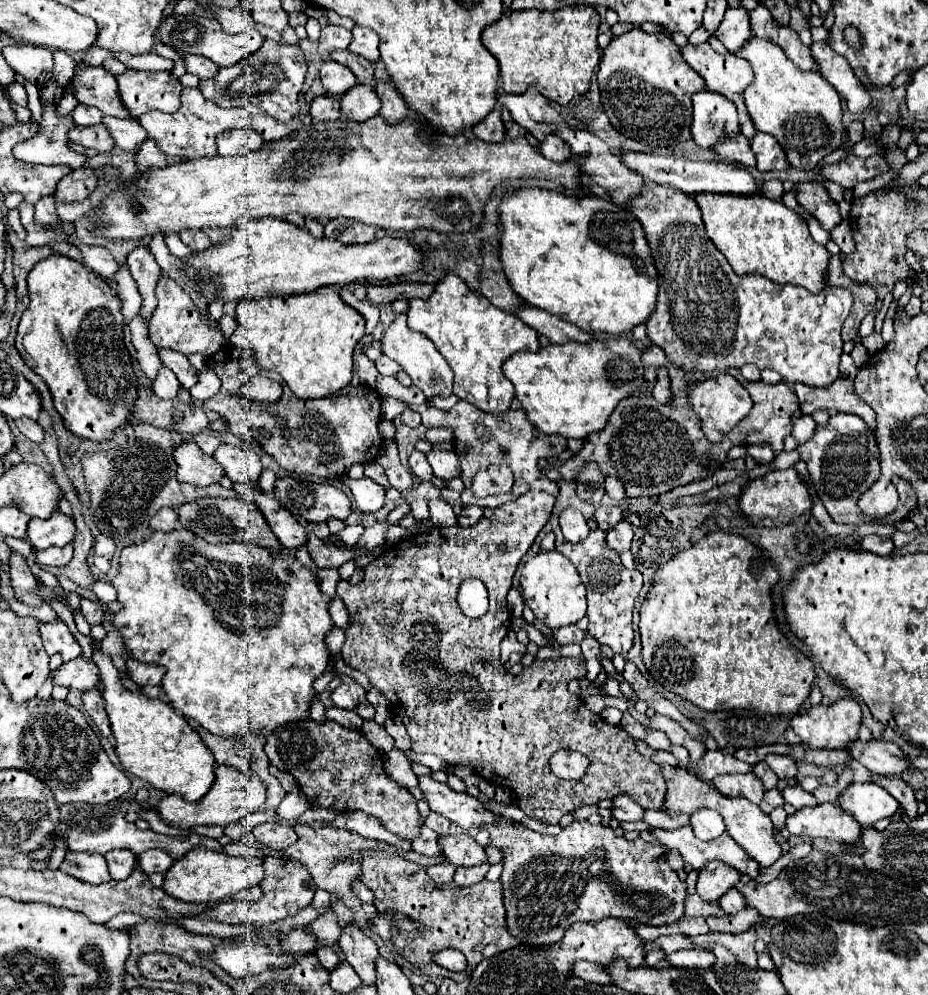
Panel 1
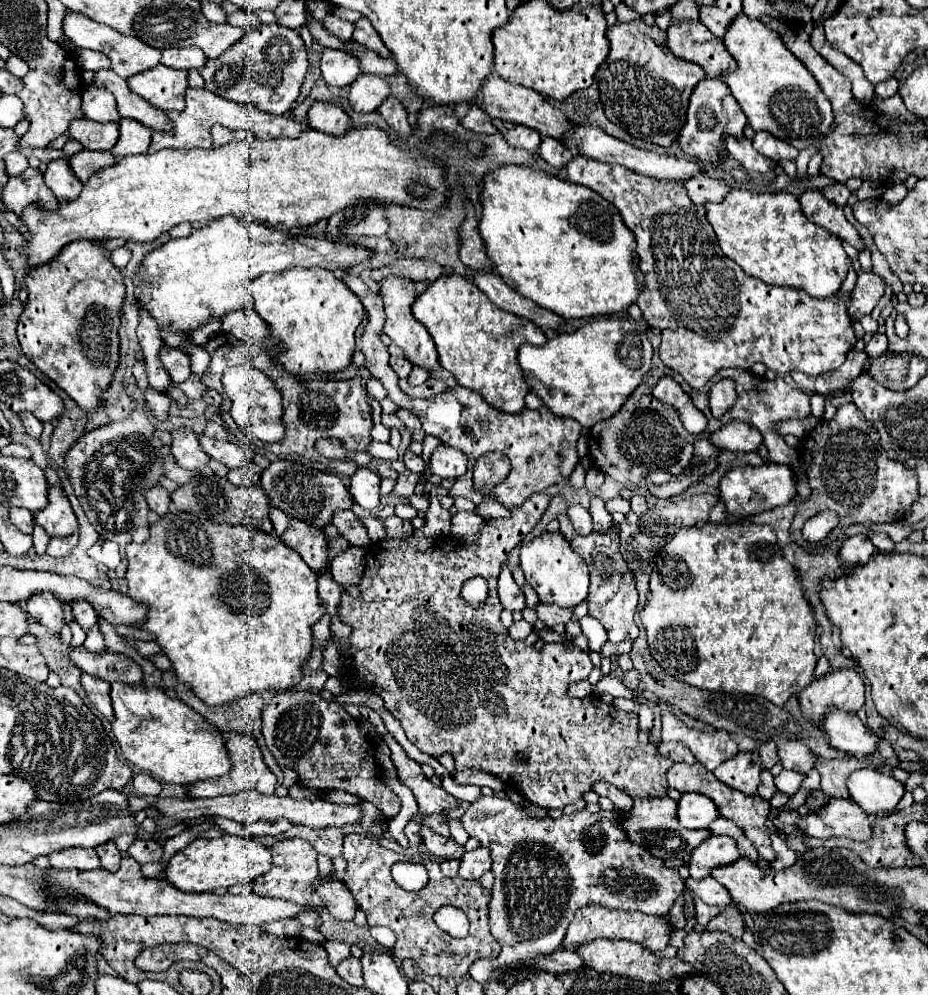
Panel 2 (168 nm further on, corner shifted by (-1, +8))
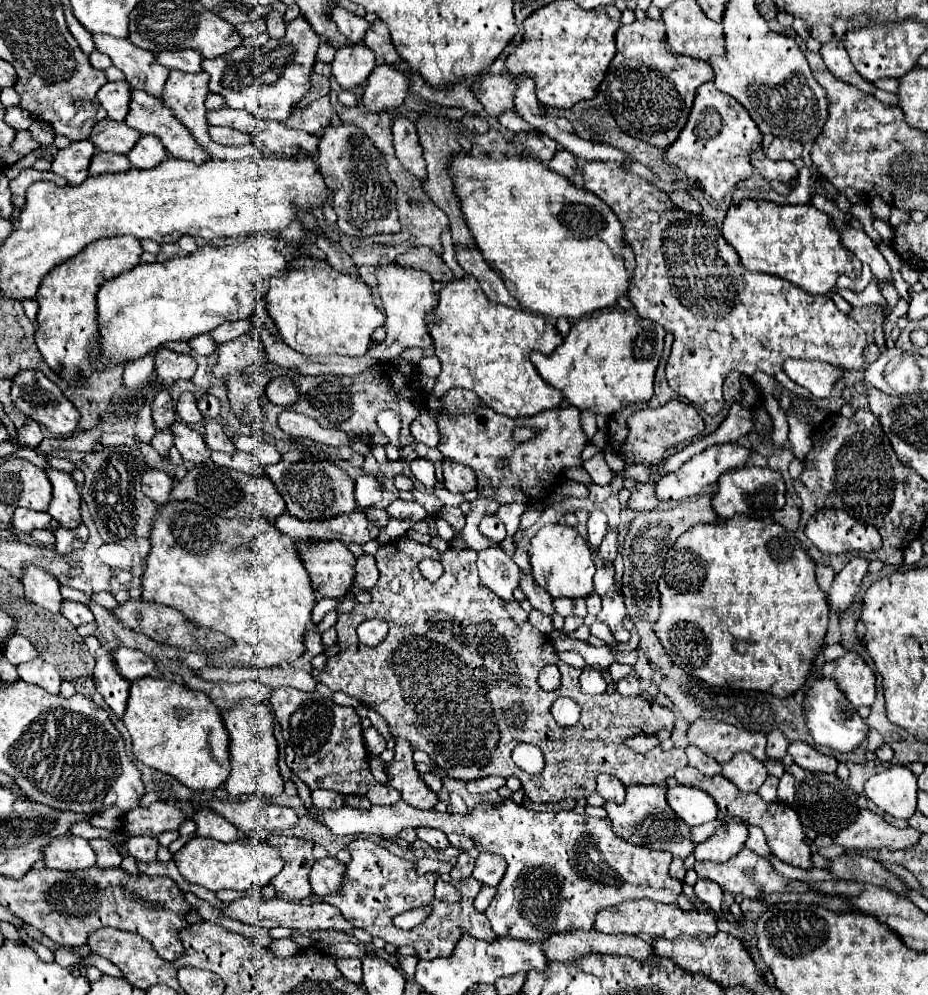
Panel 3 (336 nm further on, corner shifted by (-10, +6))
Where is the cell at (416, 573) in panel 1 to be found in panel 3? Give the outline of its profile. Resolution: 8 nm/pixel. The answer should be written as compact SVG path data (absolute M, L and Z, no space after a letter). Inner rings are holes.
M405 537L379 547L375 559L381 577L371 589L371 603L367 607L355 607L351 613L343 613L343 617L339 617L335 629L341 653L329 657L323 669L313 669L311 675L317 683L327 685L331 691L343 691L361 701L367 709L379 713L387 721L393 737L403 737L413 747L425 751L449 777L471 781L487 775L515 775L523 783L525 795L535 803L589 797L595 791L595 779L599 773L617 775L623 785L655 785L663 783L679 767L687 765L687 755L681 749L655 749L641 755L623 745L627 737L639 733L657 733L659 727L673 729L675 711L671 707L649 703L643 697L623 697L619 693L581 693L581 671L563 663L557 653L543 653L543 633L539 633L529 621L517 625L505 607L501 607L501 597L479 581L473 549L445 551L441 555L445 573L437 583L429 583L417 567L425 555L437 555L437 551ZM371 617L381 617L389 623L387 637L375 647L363 645L356 631L361 621ZM545 665L557 665L561 671L561 687L551 693L543 691L537 683L537 675ZM557 697L571 697L579 703L583 717L577 725L561 727L555 723L549 707ZM519 743L531 743L541 749L545 757L545 769L541 773L529 775L513 763L511 751Z

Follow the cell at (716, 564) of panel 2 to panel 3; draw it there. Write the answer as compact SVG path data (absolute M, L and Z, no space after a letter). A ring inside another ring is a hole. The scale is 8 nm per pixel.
M739 515L739 517L731 517L731 519L727 519L723 523L715 523L715 525L695 525L687 533L683 533L683 537L679 537L679 541L675 541L675 545L671 547L671 553L667 553L663 577L659 581L661 615L655 623L655 633L661 639L669 657L679 667L683 667L687 673L691 673L693 677L697 677L709 685L715 685L715 687L729 685L729 687L737 687L737 689L759 689L759 691L769 691L775 697L789 697L805 685L807 673L811 671L811 663L819 655L819 651L823 649L823 637L827 633L829 601L827 601L825 593L821 591L821 587L817 585L815 567L817 567L815 561L801 549L799 541L787 529L783 529L779 523L773 523L773 521L767 523L761 519L751 519L751 517Z

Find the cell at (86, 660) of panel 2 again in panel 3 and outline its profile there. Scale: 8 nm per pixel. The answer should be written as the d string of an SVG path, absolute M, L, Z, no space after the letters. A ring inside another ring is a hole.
M119 647L115 651L115 659L117 659L117 669L127 681L137 681L155 671L155 661L149 655L135 649Z

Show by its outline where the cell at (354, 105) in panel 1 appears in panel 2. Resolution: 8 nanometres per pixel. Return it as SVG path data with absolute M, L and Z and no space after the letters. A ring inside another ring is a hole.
M360 73L358 79L350 85L348 103L358 113L370 113L376 111L388 95L390 95L388 83L380 75Z

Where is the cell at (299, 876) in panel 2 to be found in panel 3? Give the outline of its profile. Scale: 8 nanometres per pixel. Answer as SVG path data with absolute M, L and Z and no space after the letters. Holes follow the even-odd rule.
M275 835L269 837L269 843L279 849L285 865L281 873L271 881L277 891L281 891L291 903L299 903L307 899L313 891L309 885L309 871L315 861L311 847L313 843L299 837L285 837Z

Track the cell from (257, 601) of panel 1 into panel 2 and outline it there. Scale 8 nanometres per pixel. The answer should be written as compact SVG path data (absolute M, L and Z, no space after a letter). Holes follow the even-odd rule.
M170 511L168 515L160 517L158 523L152 525L152 535L146 543L130 543L126 545L126 555L128 555L128 569L126 569L126 581L128 581L128 595L134 597L138 603L148 605L148 615L144 623L138 629L146 629L150 635L154 635L154 641L162 647L164 655L170 657L174 663L174 673L176 681L184 683L188 689L192 689L194 695L202 699L204 705L216 707L216 705L226 705L230 701L242 699L248 693L264 693L264 691L288 691L296 687L302 679L302 667L306 665L312 645L314 645L314 635L312 627L326 615L326 605L320 599L316 591L316 573L304 563L302 557L298 557L282 539L276 535L268 535L256 529L250 529L246 525L218 525L208 519L200 519L194 513L184 513L184 511Z

